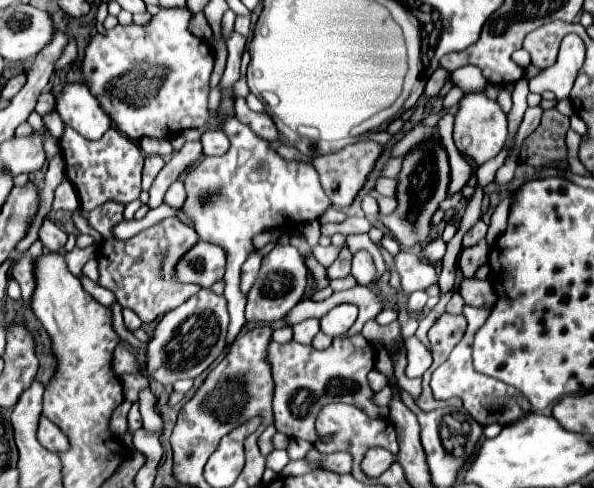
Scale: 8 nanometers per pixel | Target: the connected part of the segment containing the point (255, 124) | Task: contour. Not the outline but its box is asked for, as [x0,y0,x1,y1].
[236,99,280,143]

